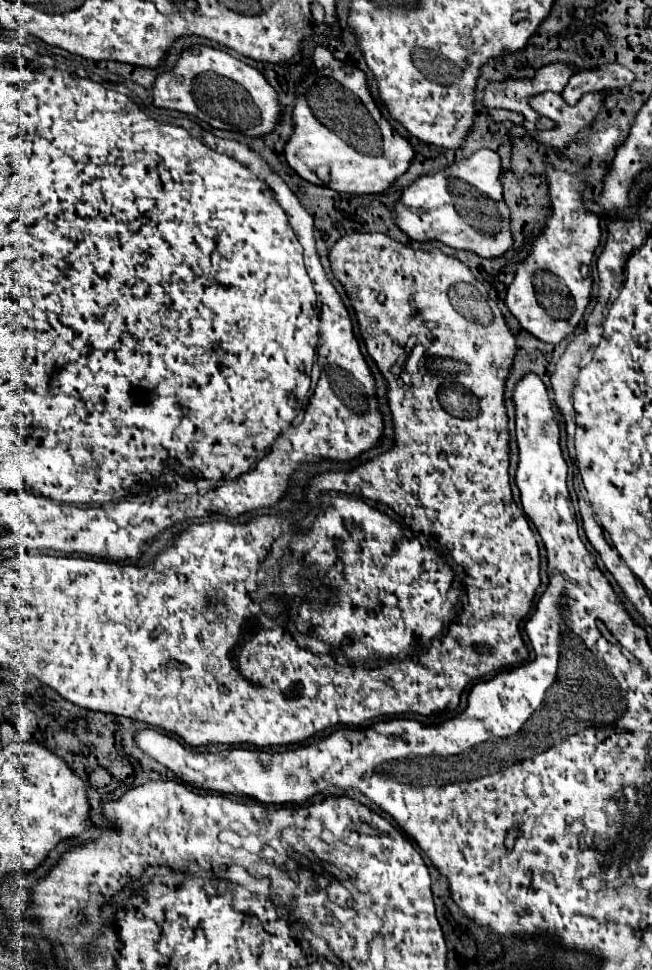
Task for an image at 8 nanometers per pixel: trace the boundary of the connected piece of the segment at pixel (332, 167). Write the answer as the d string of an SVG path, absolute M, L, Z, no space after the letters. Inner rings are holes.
M318 46L314 52L314 66L318 72L310 72L302 82L298 82L296 88L296 106L294 106L294 134L290 136L284 154L288 164L310 184L326 186L336 192L352 194L352 196L364 196L364 194L384 194L398 176L402 176L410 162L414 160L414 148L410 142L394 132L392 124L380 114L370 90L366 74L346 66L342 62L336 62L328 48ZM324 64L336 64L336 72L342 74L342 84L338 84L334 78L324 78L318 72L322 72Z

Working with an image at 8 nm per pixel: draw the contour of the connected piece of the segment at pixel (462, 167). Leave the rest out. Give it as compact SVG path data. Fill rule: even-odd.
M482 148L476 156L460 160L432 176L420 176L394 208L398 228L412 240L438 240L456 250L468 250L480 258L498 258L512 248L510 210L502 196L502 164L494 150Z

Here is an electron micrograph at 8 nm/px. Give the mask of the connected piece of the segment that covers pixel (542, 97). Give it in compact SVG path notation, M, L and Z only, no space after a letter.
M544 92L536 94L529 100L530 106L547 118L552 118L558 128L556 128L556 140L560 144L560 150L566 148L574 136L592 126L598 112L604 106L604 92L592 92L584 94L576 106L568 106L562 96L556 96L554 92Z

